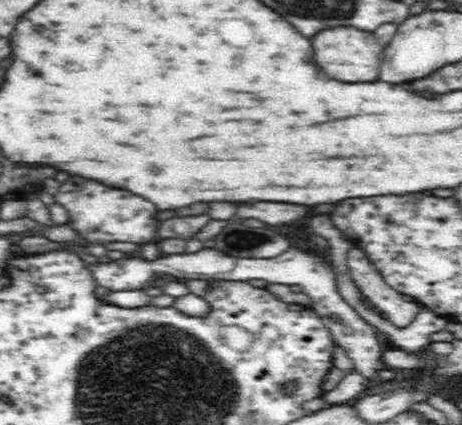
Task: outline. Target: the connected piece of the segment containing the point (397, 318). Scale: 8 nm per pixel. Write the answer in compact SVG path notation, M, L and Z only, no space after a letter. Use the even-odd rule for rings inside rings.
M355 246L347 250L347 271L363 296L367 296L377 310L382 310L393 326L405 328L413 322L420 305L416 301L403 301L402 295L382 281L365 253Z

